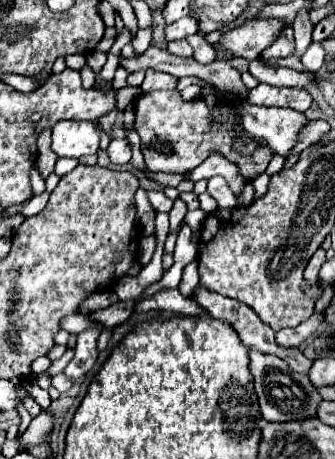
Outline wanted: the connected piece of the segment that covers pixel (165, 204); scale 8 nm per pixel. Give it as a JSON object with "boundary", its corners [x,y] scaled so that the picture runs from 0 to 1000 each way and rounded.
{"boundary":[[[436,416],[442,434],[466,462],[504,462],[516,451],[516,438],[484,416]]]}

